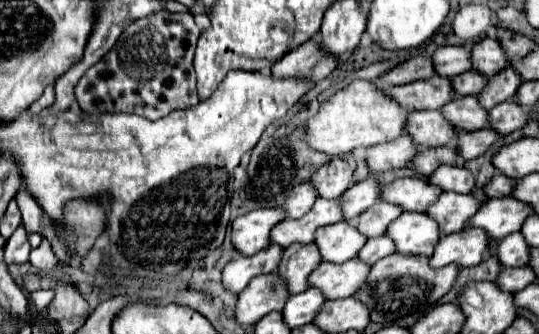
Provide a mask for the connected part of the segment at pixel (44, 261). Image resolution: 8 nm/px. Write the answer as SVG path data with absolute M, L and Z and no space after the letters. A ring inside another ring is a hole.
M43 237L38 248L31 250L29 262L38 269L56 269L59 265L59 260L54 255L51 244L45 237Z

